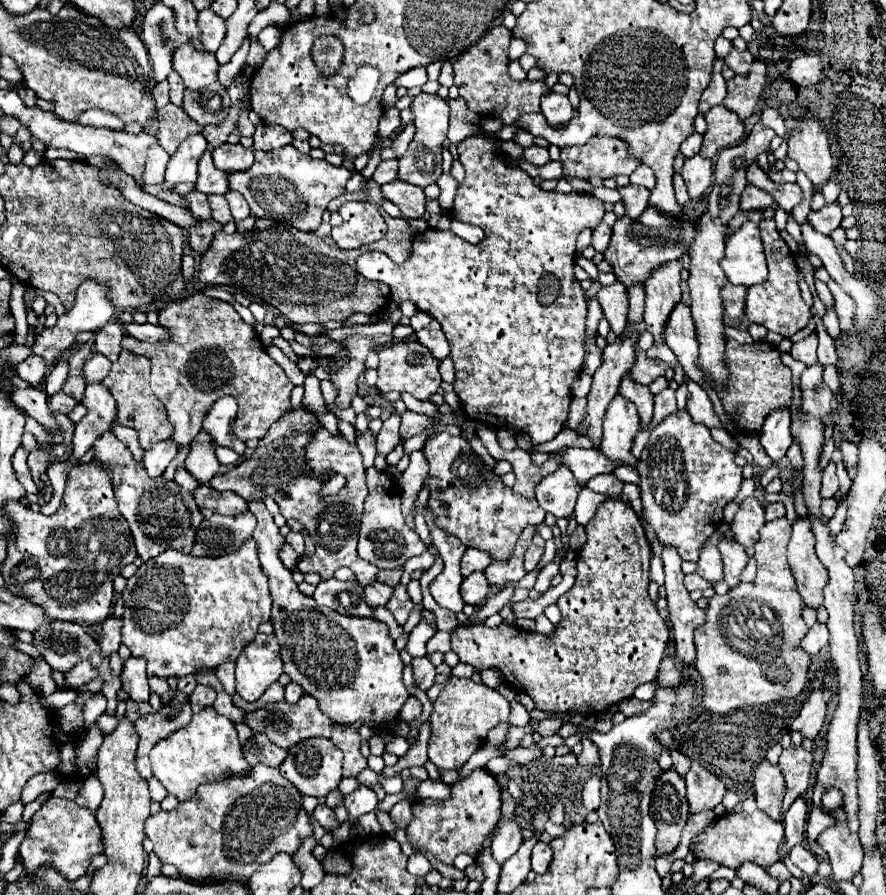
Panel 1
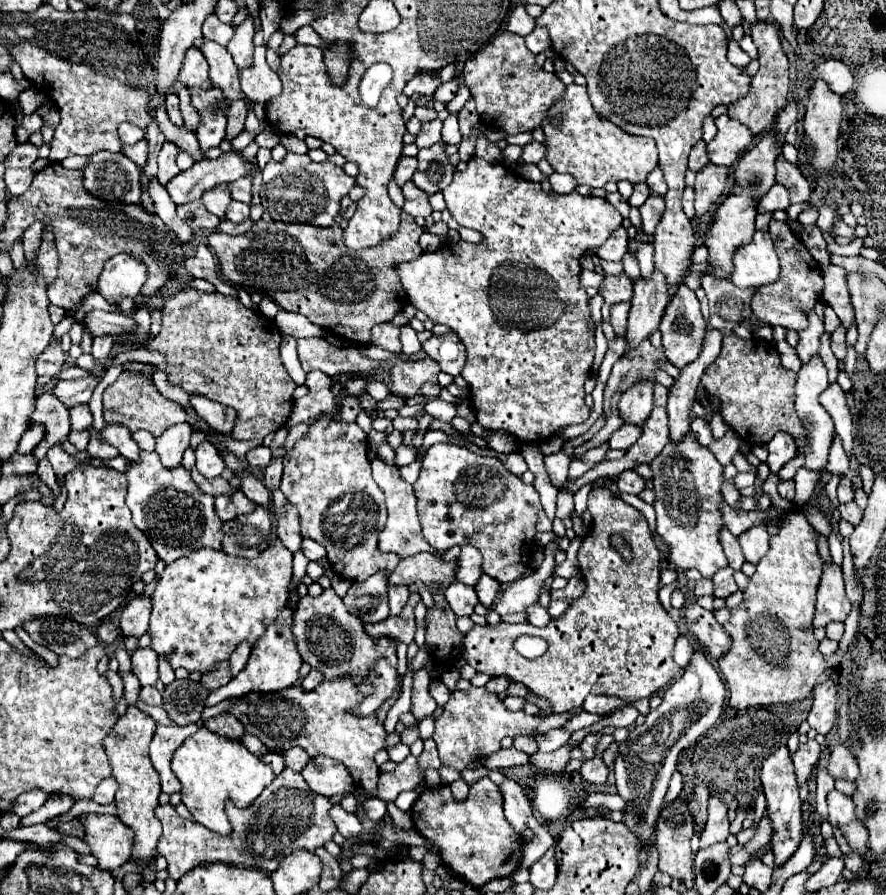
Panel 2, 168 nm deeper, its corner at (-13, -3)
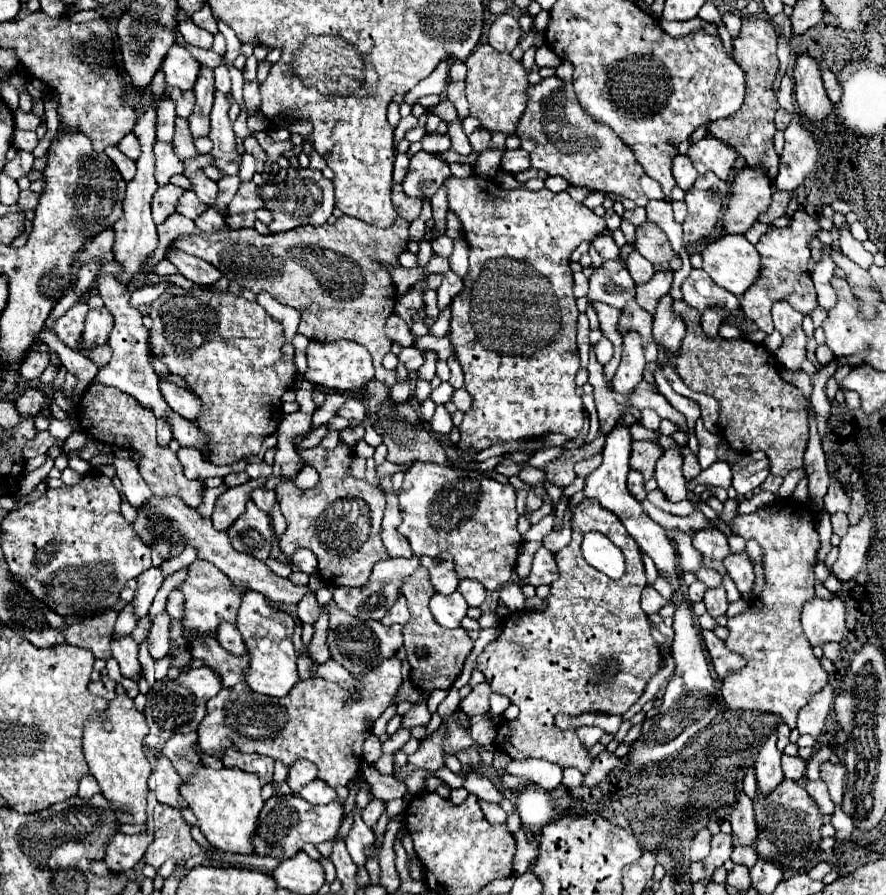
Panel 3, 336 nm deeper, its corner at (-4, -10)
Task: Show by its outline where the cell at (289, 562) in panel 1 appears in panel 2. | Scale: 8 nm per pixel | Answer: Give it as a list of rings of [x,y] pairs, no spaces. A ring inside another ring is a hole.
[[[285,501],[283,515],[281,515],[281,519],[277,521],[277,535],[279,535],[279,539],[283,541],[283,545],[285,545],[291,553],[295,553],[295,551],[301,549],[299,543],[301,543],[303,537],[299,535],[299,513],[297,513],[295,505],[289,503],[289,501]]]

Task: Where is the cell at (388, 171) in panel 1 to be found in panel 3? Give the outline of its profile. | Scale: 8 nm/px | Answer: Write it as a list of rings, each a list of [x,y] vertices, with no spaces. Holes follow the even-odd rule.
[[[396,154],[396,162],[394,162],[394,184],[400,184],[402,178],[406,176],[408,170],[408,156],[406,154]]]

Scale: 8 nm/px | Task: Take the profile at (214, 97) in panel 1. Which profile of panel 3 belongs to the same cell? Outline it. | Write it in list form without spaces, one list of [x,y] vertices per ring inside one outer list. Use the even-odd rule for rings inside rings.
[[[172,88],[170,90],[170,98],[176,104],[178,116],[188,118],[192,114],[192,108],[194,108],[194,92],[182,92],[178,88]]]

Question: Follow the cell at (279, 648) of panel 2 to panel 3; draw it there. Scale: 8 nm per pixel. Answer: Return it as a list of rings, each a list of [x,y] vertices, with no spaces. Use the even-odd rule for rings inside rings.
[[[246,592],[242,606],[238,610],[238,630],[244,638],[246,650],[250,654],[250,666],[244,670],[244,682],[250,690],[266,696],[286,696],[290,688],[298,682],[296,650],[292,644],[294,618],[286,612],[274,610],[266,604],[264,596],[258,592]]]

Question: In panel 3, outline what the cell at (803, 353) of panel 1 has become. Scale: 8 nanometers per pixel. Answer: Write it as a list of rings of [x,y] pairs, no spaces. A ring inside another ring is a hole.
[[[776,302],[772,306],[772,320],[774,328],[782,334],[782,338],[788,338],[798,326],[802,326],[804,314],[796,312],[788,302]]]

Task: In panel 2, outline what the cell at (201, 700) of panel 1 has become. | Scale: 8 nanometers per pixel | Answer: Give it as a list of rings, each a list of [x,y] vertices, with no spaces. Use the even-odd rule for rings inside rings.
[[[221,713],[213,719],[207,719],[203,721],[203,725],[215,733],[215,735],[221,735],[225,739],[231,739],[231,741],[241,741],[241,737],[245,735],[243,731],[243,725],[235,719],[235,715],[227,715],[227,713]]]

